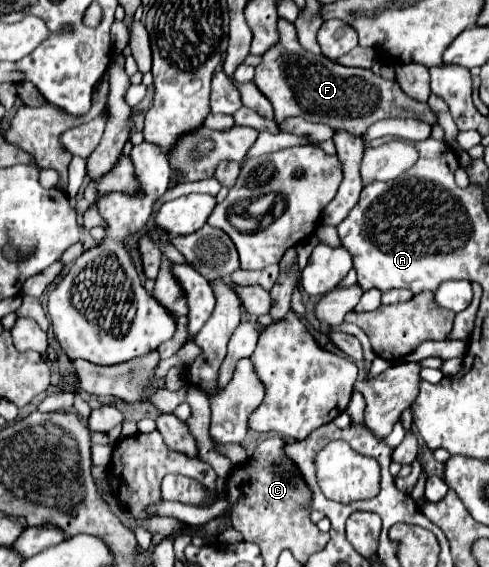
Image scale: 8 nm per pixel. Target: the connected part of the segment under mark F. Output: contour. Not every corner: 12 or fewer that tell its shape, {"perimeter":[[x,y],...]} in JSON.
{"perimeter":[[290,21],[254,83],[274,121],[362,137],[386,117],[436,123],[396,81],[308,53]]}

